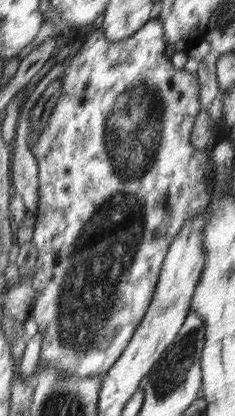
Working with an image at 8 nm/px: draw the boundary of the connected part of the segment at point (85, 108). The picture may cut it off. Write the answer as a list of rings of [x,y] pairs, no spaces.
[[[155,18],[140,27],[134,35],[117,42],[108,41],[101,27],[91,33],[89,39],[80,44],[78,54],[72,58],[71,65],[61,76],[63,77],[62,90],[55,103],[55,111],[51,113],[51,118],[47,120],[41,135],[30,149],[37,160],[39,194],[36,224],[32,237],[37,257],[34,274],[30,281],[36,293],[30,317],[36,320],[38,331],[43,332],[37,374],[40,374],[45,366],[53,366],[58,374],[77,378],[105,374],[119,359],[147,312],[163,260],[173,238],[178,235],[185,223],[194,219],[198,213],[210,205],[211,195],[207,194],[205,186],[207,185],[205,169],[210,161],[208,150],[197,152],[190,142],[191,128],[201,111],[197,73],[191,74],[185,70],[175,70],[172,61],[165,55],[168,45],[164,39],[163,29],[163,24],[158,18]]]

